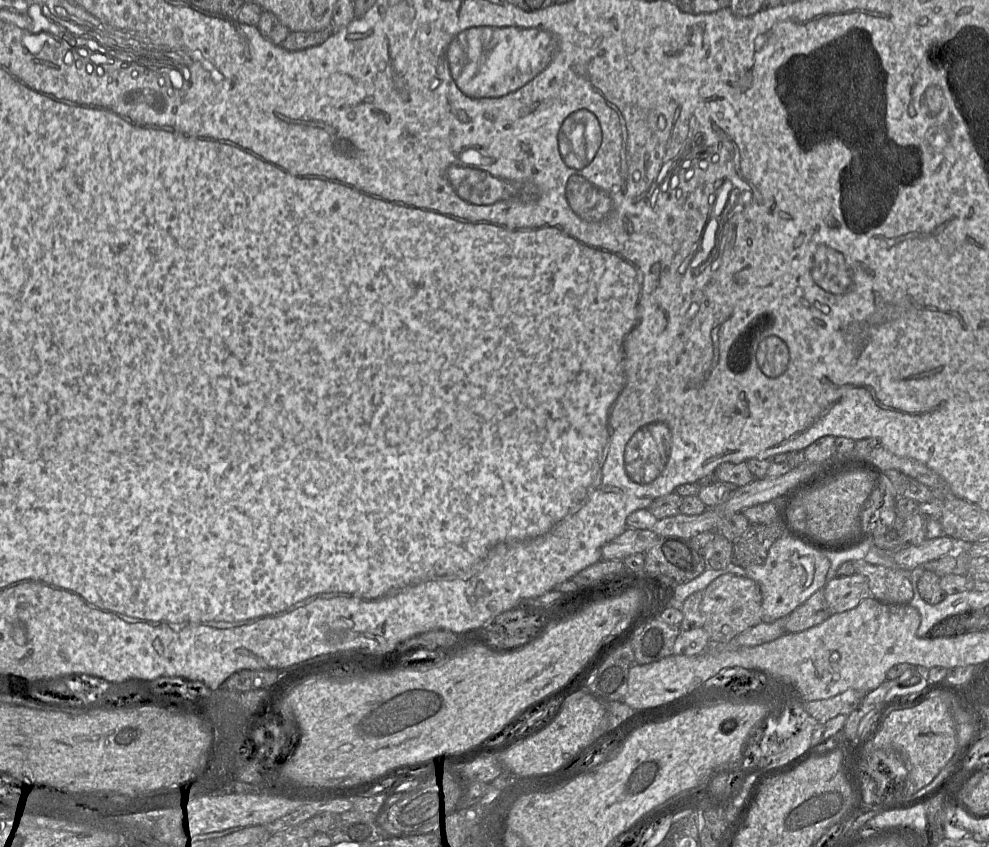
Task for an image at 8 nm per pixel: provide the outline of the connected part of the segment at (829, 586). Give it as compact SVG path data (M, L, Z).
M856 573L830 579L822 591L830 614L853 609L864 599L872 597L868 579Z

